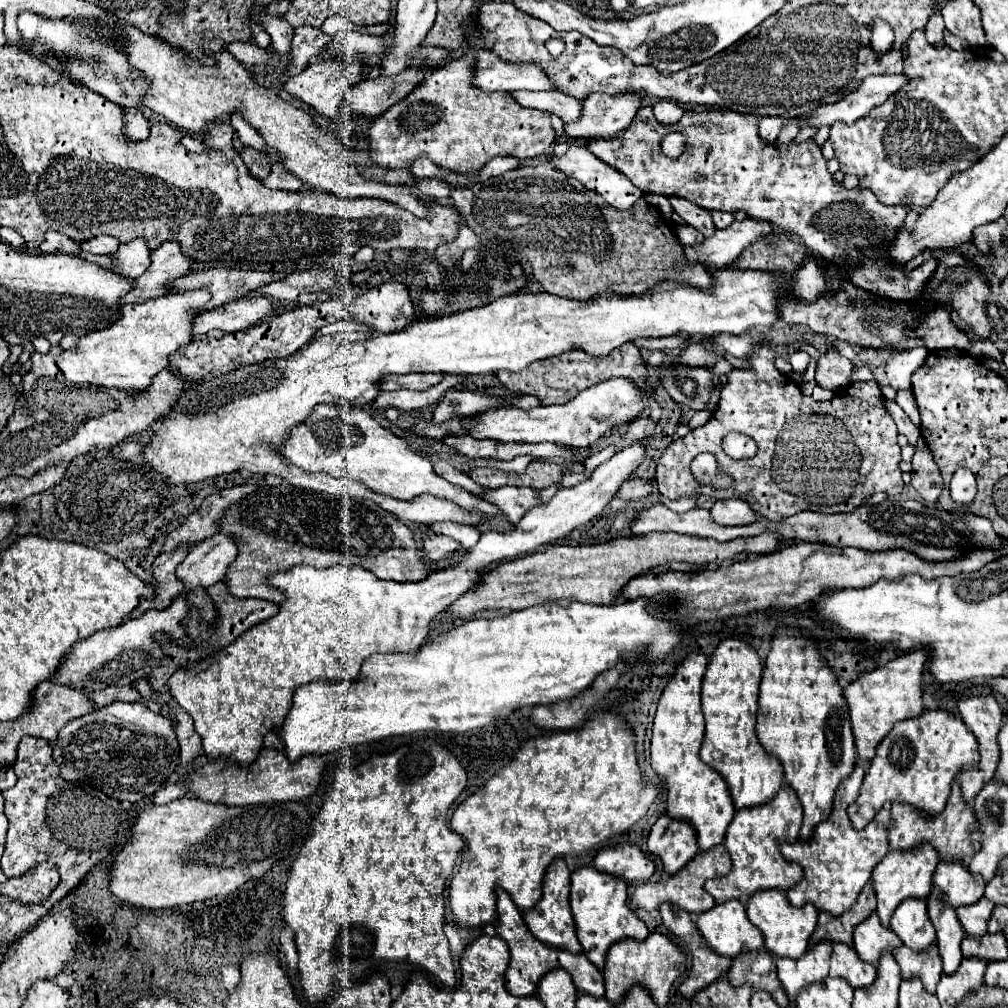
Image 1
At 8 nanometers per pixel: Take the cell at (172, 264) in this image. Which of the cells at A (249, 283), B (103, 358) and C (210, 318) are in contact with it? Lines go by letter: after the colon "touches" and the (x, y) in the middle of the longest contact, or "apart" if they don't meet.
A: touches (180, 277)
B: touches (147, 300)
C: apart

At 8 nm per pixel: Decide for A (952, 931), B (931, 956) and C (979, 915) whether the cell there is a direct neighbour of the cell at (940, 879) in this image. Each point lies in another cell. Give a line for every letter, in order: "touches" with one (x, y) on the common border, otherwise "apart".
A: touches (942, 898)
B: apart
C: touches (971, 904)

